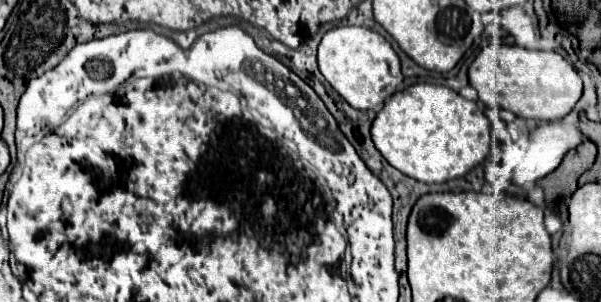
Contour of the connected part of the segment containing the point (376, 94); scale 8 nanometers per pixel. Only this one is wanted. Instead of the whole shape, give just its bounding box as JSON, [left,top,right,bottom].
[319,26,403,110]

